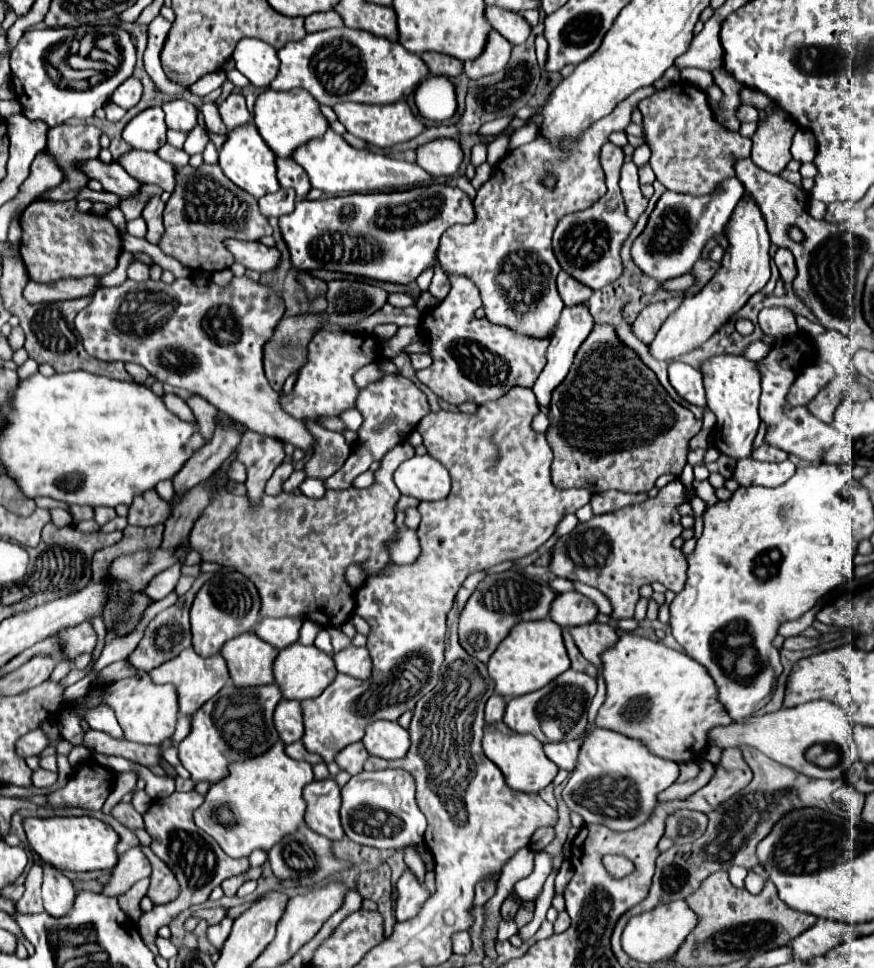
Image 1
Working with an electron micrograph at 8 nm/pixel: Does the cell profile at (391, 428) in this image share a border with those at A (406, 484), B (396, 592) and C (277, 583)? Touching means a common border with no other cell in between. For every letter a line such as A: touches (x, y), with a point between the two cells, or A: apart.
A: apart
B: touches (421, 418)
C: touches (393, 448)

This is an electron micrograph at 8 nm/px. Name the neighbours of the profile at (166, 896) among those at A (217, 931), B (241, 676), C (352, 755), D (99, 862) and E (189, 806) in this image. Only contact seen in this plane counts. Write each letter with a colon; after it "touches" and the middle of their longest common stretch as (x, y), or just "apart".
A: apart
B: apart
C: apart
D: apart
E: touches (173, 875)

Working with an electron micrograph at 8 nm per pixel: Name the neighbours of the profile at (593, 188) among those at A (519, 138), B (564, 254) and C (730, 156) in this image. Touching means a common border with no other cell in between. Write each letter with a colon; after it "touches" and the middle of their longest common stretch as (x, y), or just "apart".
A: touches (524, 143)
B: touches (582, 209)
C: touches (646, 97)

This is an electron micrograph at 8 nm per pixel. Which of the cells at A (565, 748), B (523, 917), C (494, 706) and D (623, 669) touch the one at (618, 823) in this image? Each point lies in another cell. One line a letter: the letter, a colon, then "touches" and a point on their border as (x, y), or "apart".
A: touches (578, 753)
B: apart
C: apart
D: touches (638, 740)

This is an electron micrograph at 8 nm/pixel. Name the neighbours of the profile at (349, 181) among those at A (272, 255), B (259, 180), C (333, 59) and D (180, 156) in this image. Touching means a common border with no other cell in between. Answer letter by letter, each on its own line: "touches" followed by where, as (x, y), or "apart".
A: apart
B: apart
C: apart
D: apart

